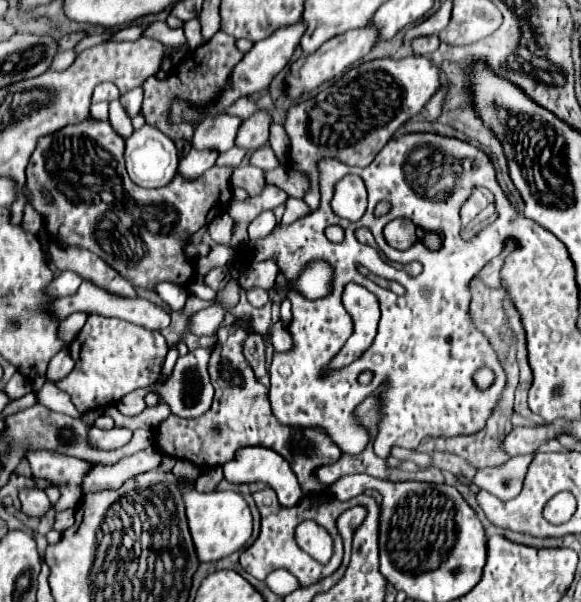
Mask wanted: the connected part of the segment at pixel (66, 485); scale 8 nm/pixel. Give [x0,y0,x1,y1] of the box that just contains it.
[25,451,93,511]

